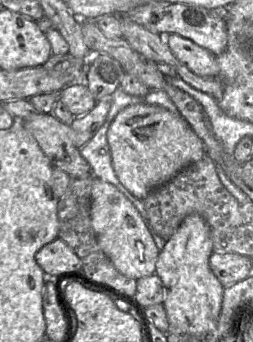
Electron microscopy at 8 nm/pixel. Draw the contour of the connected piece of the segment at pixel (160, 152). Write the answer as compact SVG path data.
M145 102L123 109L112 121L107 140L116 176L141 200L206 155L203 141L179 113Z

